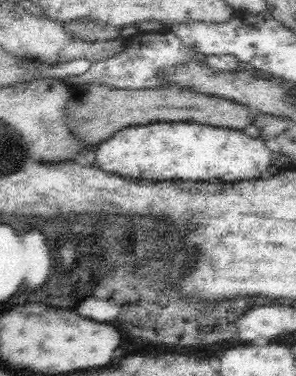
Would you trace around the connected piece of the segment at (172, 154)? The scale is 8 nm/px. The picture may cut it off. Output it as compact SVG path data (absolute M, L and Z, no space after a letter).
M156 122L144 125L126 127L118 131L110 139L100 143L98 161L104 165L118 165L118 167L102 167L108 173L116 173L120 177L128 179L140 179L140 181L174 181L174 183L214 183L214 181L226 181L226 183L240 183L242 181L254 181L260 174L270 167L270 149L264 142L246 131L232 128L210 127L208 124L190 125L182 122Z

